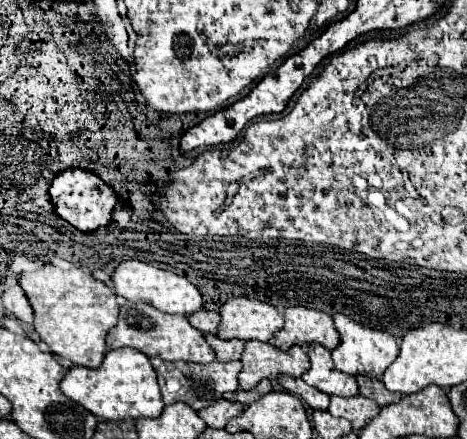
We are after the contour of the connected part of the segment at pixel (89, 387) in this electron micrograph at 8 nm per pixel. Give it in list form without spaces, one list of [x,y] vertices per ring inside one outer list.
[[[122,348],[110,350],[98,368],[72,366],[66,370],[64,380],[60,382],[60,390],[88,412],[102,420],[126,420],[126,418],[156,418],[160,416],[164,402],[160,396],[160,388],[156,382],[154,368],[150,358],[142,356],[138,350]]]

